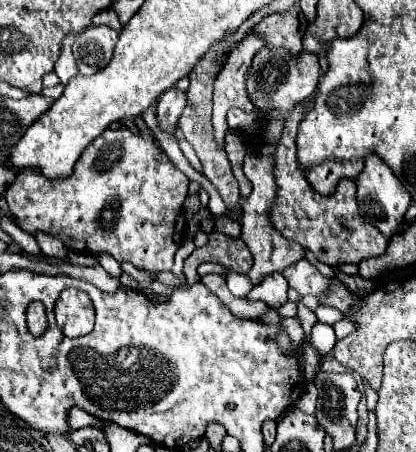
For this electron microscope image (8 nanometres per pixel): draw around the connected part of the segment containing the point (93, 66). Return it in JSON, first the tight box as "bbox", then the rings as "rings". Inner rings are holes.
{"bbox":[72,25,118,75],"rings":[[[90,25],[88,29],[84,29],[72,45],[72,53],[80,75],[94,75],[102,67],[106,67],[112,59],[116,41],[118,31],[106,25]]]}

